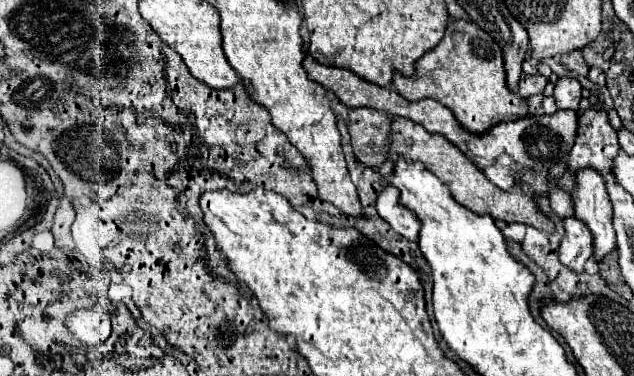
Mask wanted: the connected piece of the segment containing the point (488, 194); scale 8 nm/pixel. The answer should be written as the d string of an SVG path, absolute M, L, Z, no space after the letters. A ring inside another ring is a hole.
M392 118L392 134L390 134L390 146L388 146L388 162L396 162L398 158L404 158L406 162L422 162L426 170L430 170L434 176L438 176L446 186L450 186L452 198L460 202L466 208L472 208L476 214L490 214L496 220L504 222L522 222L528 226L536 226L540 230L552 232L554 224L548 222L534 206L534 200L528 192L524 192L520 186L514 186L512 190L500 190L488 178L478 172L478 168L444 136L426 132L420 124L404 118Z

